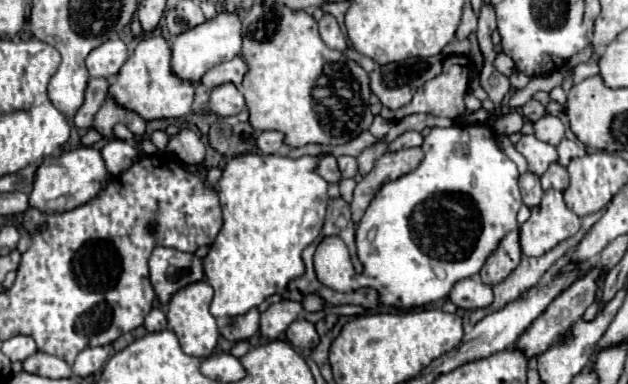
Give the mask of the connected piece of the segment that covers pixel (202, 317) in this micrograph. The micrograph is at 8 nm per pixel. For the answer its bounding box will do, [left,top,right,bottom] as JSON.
[166,280,220,358]

